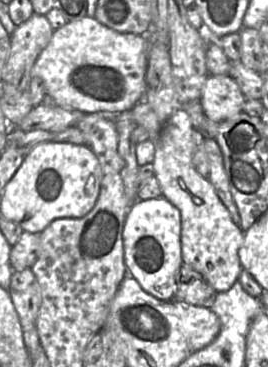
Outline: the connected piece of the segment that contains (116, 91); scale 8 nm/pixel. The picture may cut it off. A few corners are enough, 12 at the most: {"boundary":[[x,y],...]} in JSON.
{"boundary":[[85,16],[31,69],[65,109],[125,111],[150,43]]}

